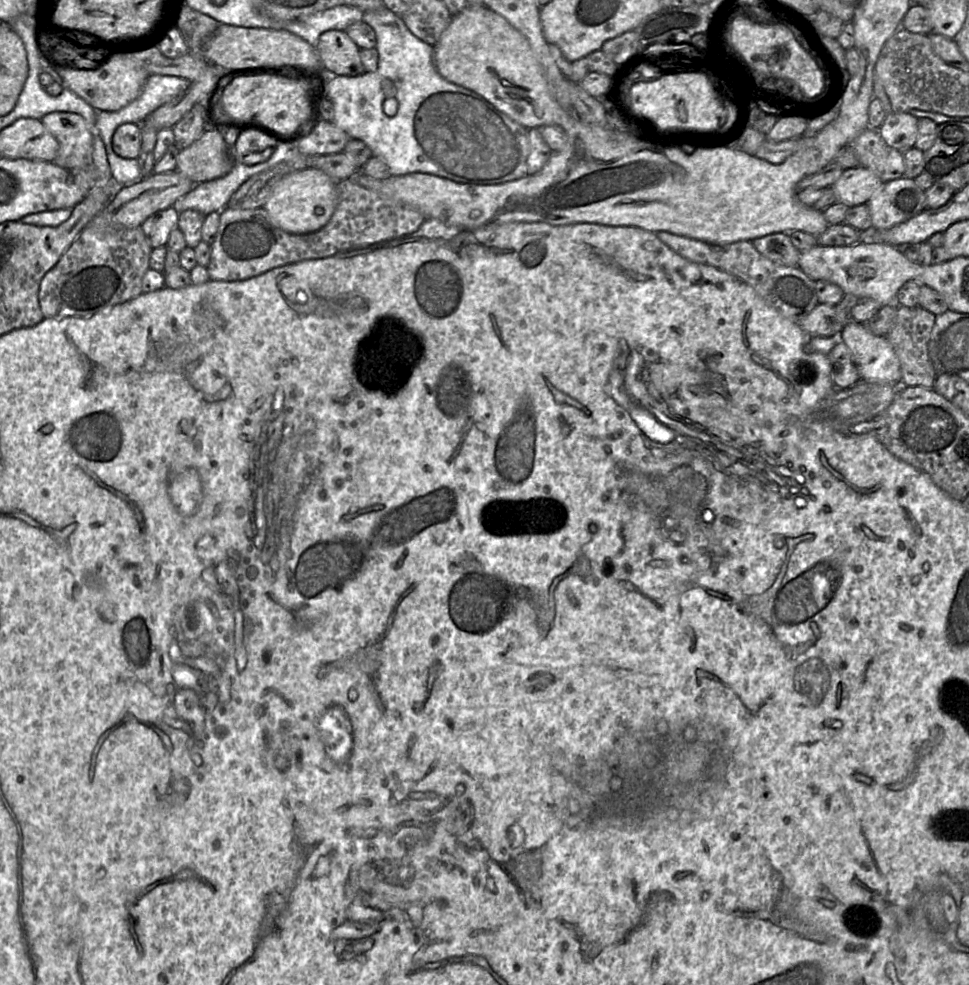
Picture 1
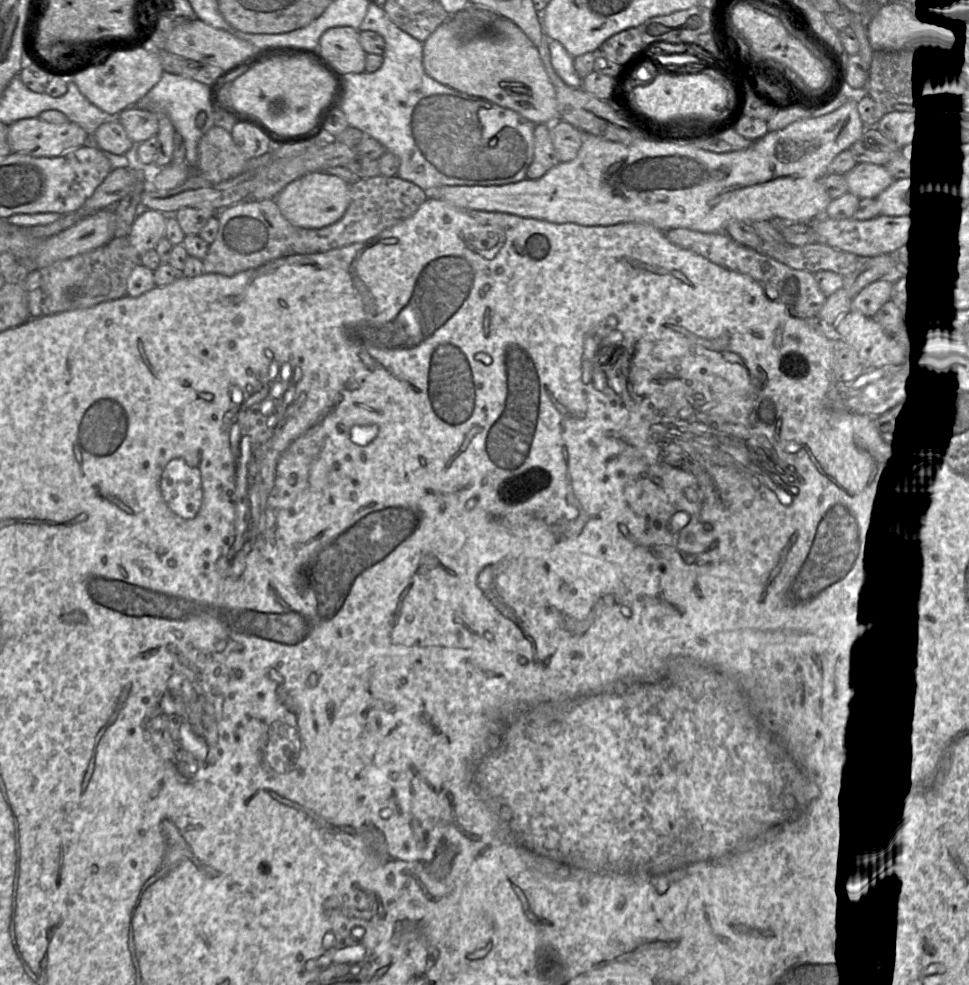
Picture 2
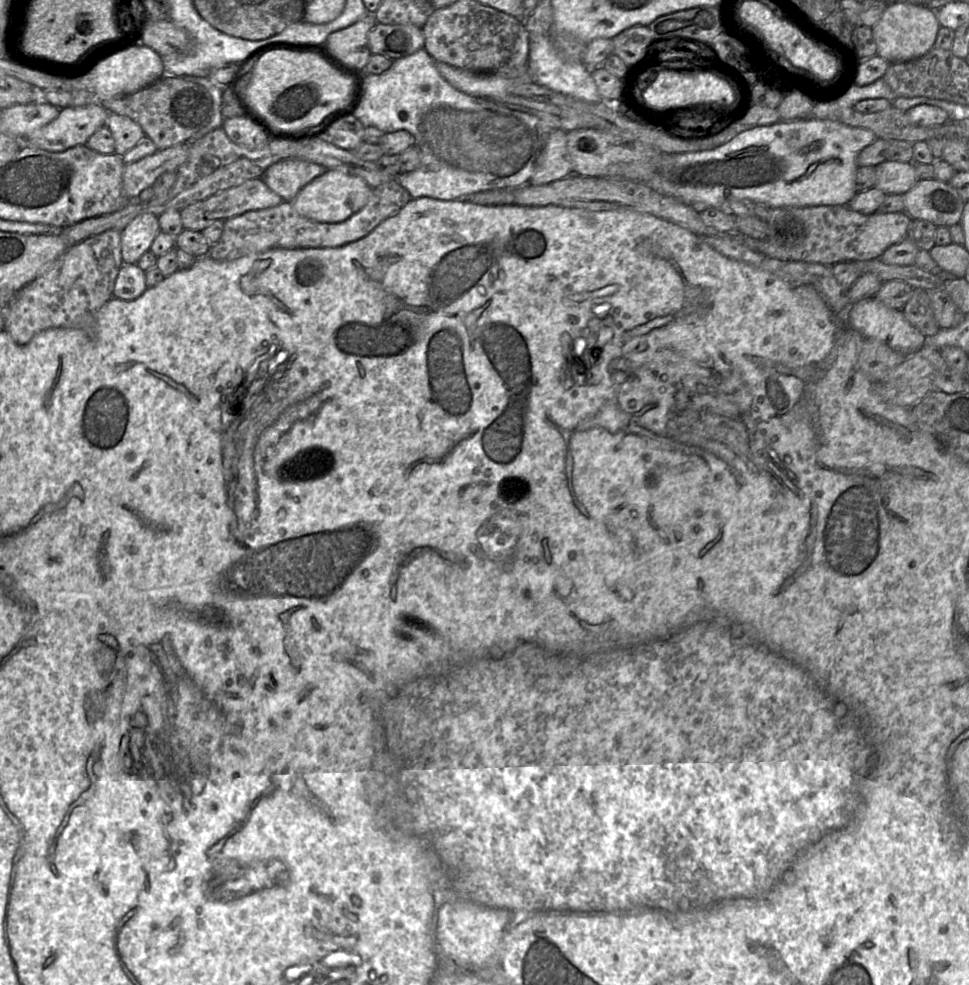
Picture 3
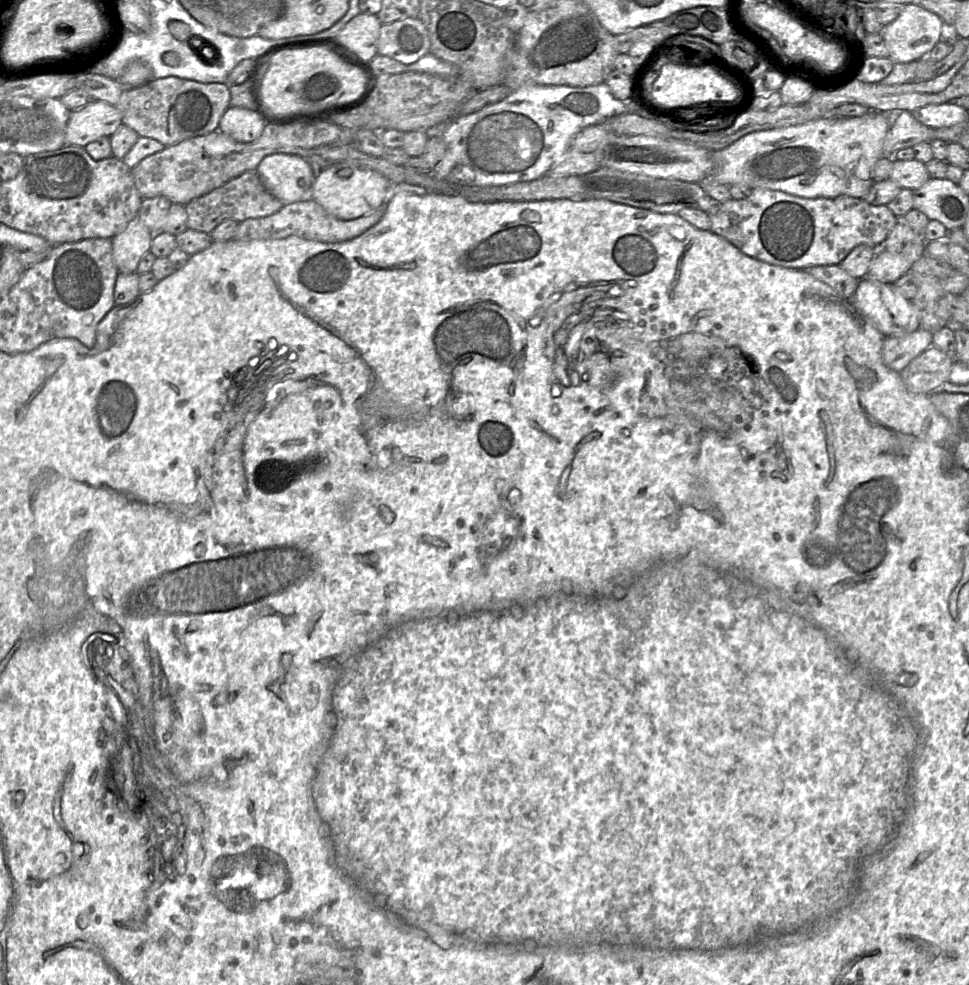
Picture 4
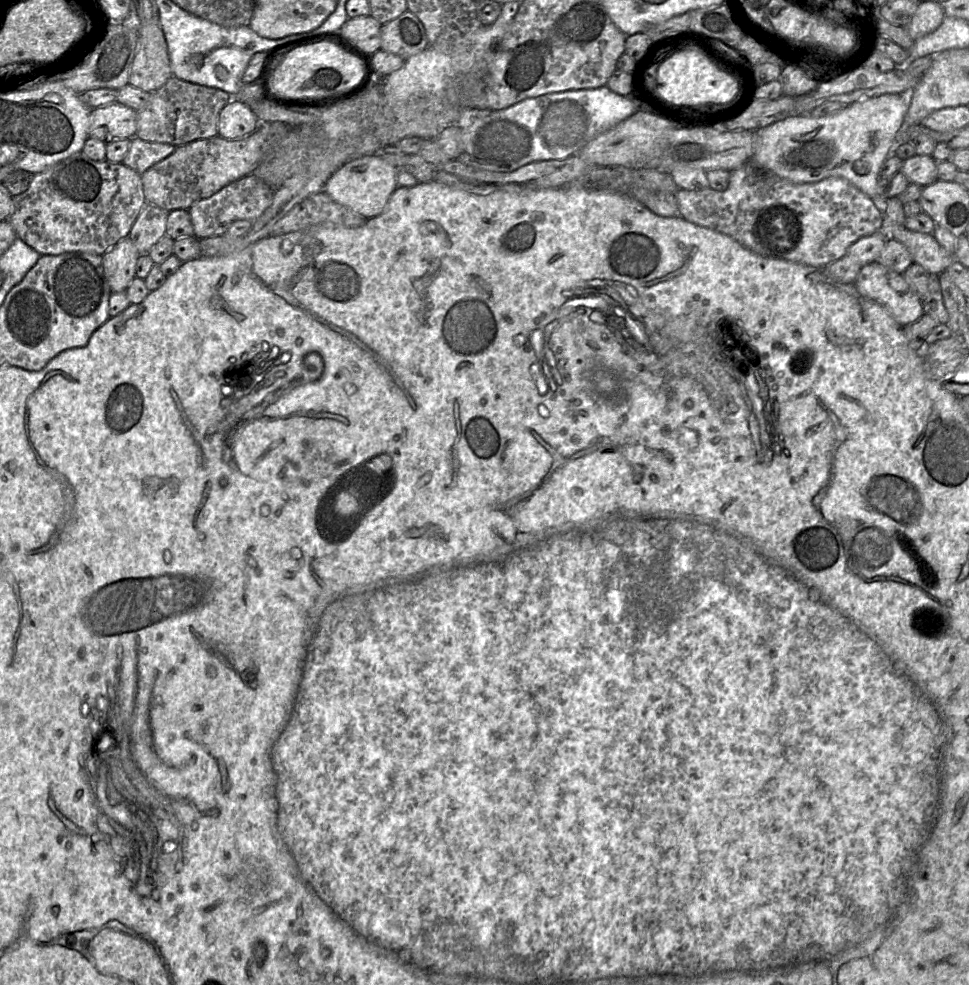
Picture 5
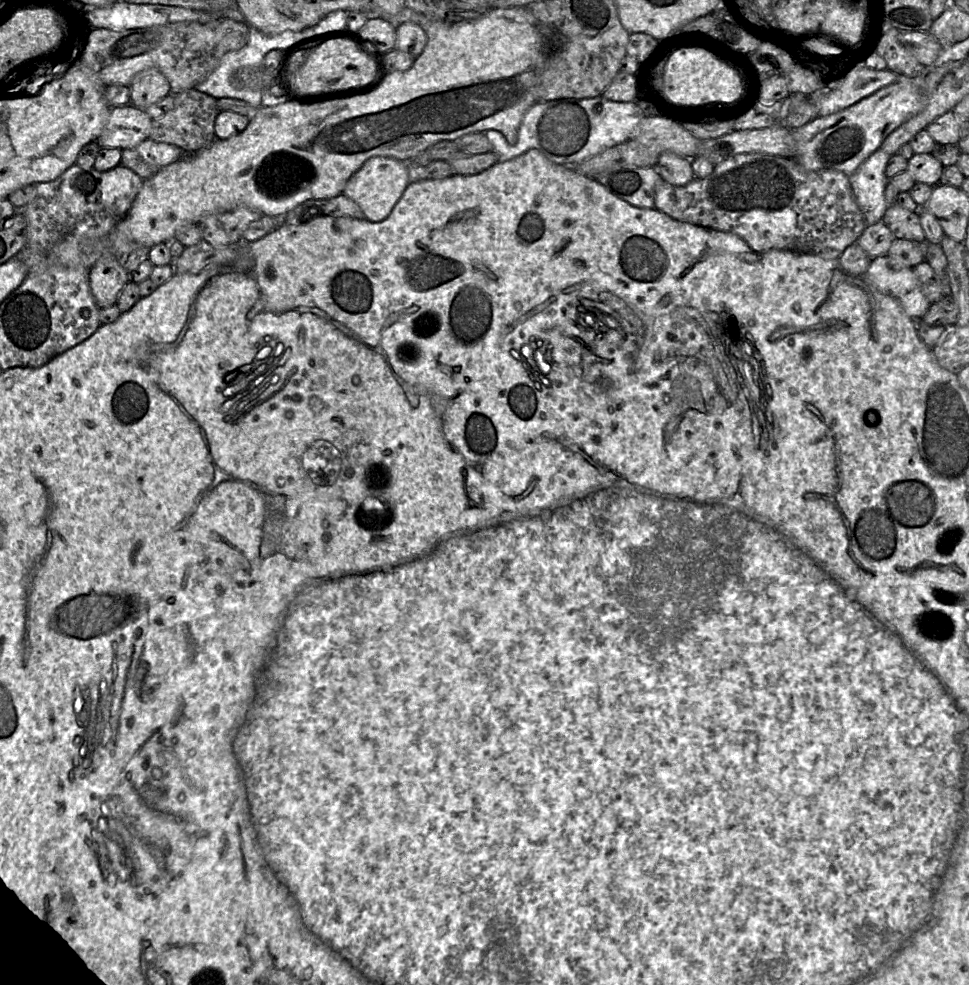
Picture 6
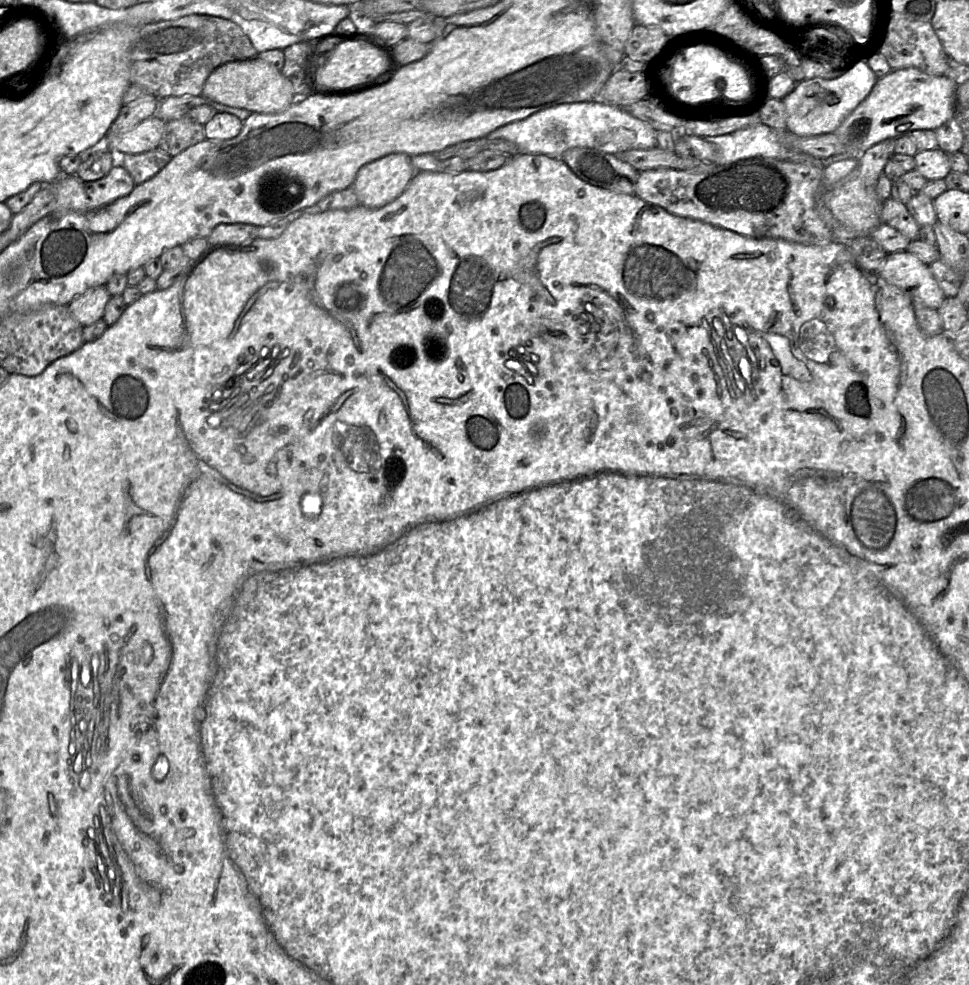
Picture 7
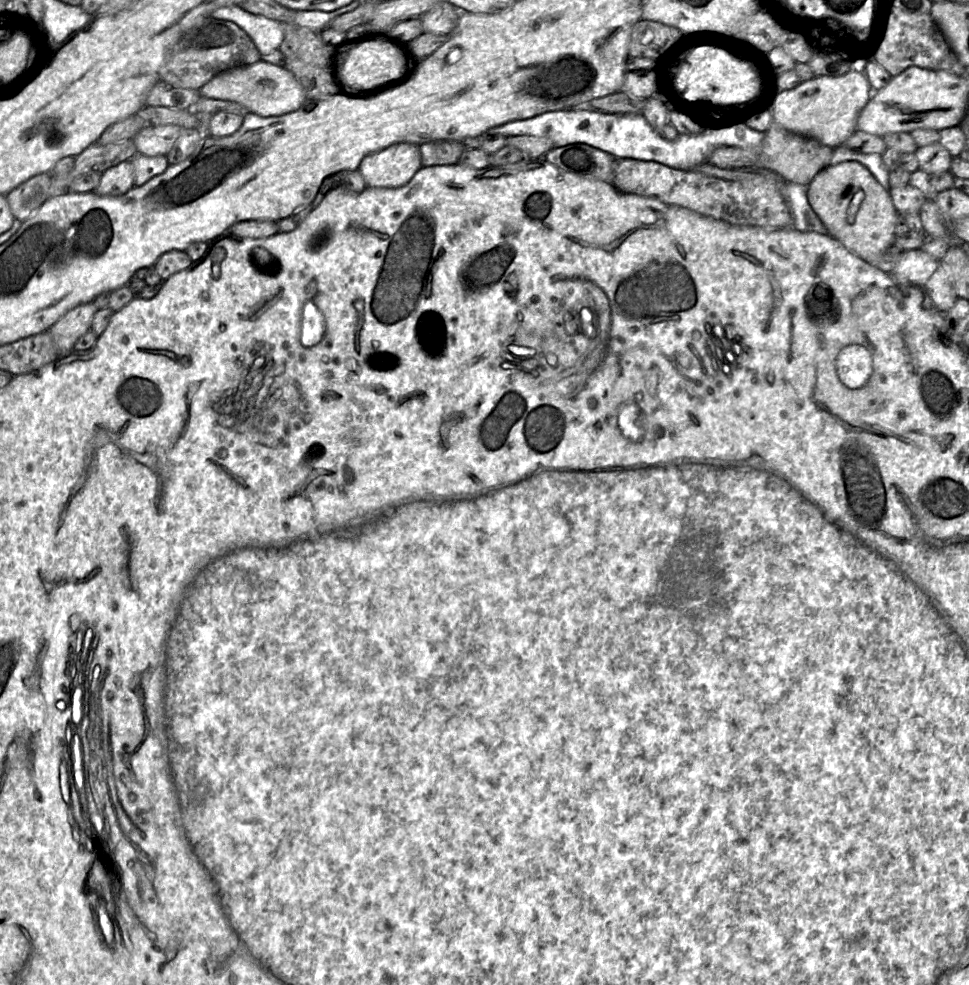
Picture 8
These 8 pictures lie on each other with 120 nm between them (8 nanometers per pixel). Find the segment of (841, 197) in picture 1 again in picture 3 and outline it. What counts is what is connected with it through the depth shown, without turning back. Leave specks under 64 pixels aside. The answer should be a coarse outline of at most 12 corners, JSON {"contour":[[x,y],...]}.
{"contour":[[912,162],[875,166],[875,187],[886,194],[909,191],[918,181]]}

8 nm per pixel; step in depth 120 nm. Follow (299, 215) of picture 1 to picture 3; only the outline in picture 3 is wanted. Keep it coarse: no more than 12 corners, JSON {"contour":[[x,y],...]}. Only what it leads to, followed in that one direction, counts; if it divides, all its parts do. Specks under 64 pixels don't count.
{"contour":[[328,169],[291,201],[302,216],[339,223],[359,212],[372,188]]}

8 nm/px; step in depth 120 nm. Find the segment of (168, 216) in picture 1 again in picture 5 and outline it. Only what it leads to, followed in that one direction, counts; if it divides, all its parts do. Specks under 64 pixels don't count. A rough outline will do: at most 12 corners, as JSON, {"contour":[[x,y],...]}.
{"contour":[[129,237],[102,255],[111,292],[126,290],[140,253]]}

